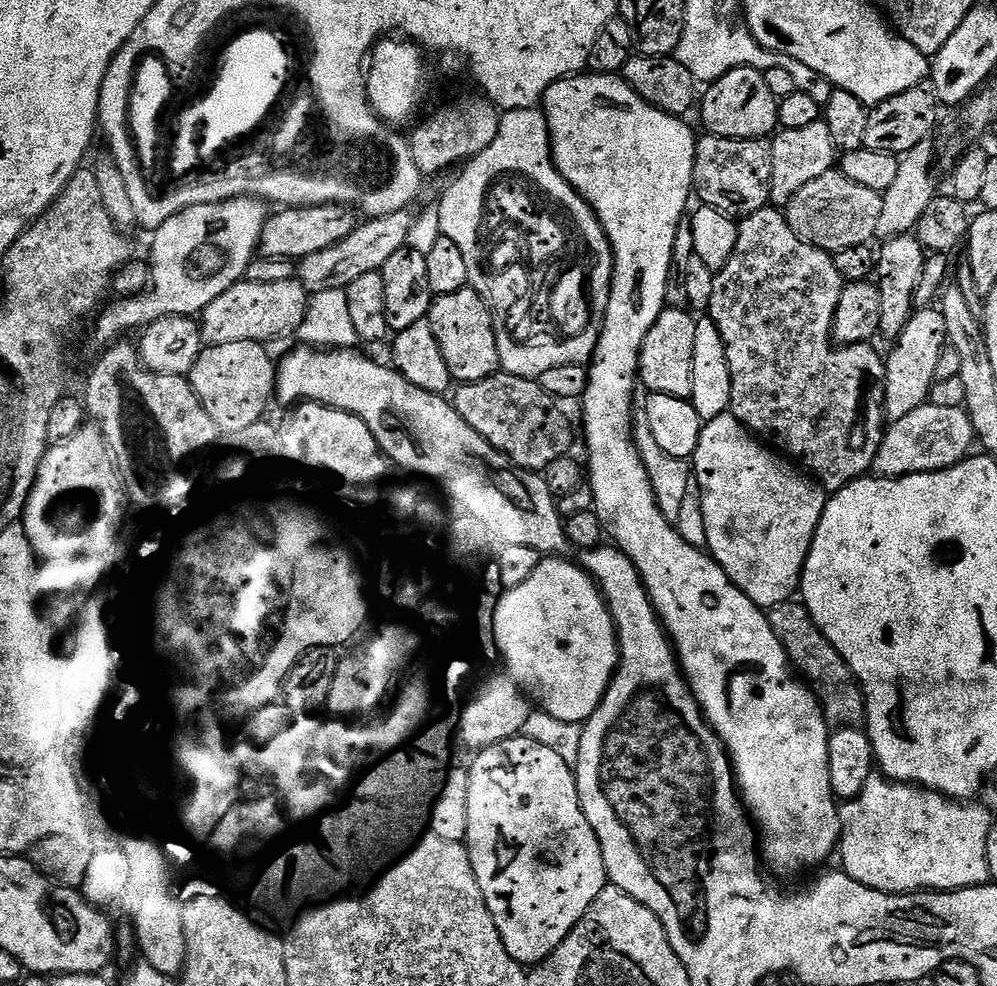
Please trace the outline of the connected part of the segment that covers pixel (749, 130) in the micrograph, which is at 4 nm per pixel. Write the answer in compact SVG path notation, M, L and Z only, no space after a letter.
M735 68L716 81L703 93L698 104L700 120L707 131L722 138L763 140L777 131L780 123L780 105L770 92L764 73L758 68Z

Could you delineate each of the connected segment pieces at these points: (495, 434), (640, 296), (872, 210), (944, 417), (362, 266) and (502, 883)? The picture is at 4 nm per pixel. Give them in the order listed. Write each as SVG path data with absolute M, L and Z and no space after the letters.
M495 372L490 378L482 378L478 382L460 384L455 389L454 407L468 425L490 446L494 446L505 456L512 459L513 464L518 468L527 468L529 472L543 473L544 469L550 466L558 458L569 455L573 451L572 443L578 440L578 428L572 425L568 417L565 405L550 390L543 388L539 379L527 376L515 376L509 372Z
M585 70L574 76L566 76L554 82L542 97L542 109L545 120L548 123L549 138L552 140L552 158L557 169L570 182L570 186L576 188L576 193L587 201L596 211L596 217L602 222L602 226L608 235L608 241L612 243L612 254L614 263L612 265L612 285L609 298L609 306L605 312L604 326L600 332L600 341L596 346L596 354L588 368L588 389L582 398L584 404L584 428L582 424L582 436L588 439L588 452L592 457L586 460L586 468L590 473L590 486L595 490L596 508L601 517L610 525L610 532L616 535L615 543L632 558L633 564L641 573L641 579L645 582L645 587L649 590L649 596L656 607L656 613L660 617L677 653L684 675L688 677L688 683L692 685L696 699L699 700L705 711L710 715L713 727L717 735L724 741L732 766L737 777L738 791L750 813L751 819L758 825L759 831L764 832L768 837L762 840L762 856L768 864L780 876L796 876L803 868L816 868L823 860L828 860L837 851L840 843L840 809L838 801L832 795L832 782L830 780L830 758L828 757L828 737L830 735L830 725L828 717L824 715L823 707L816 699L815 691L794 671L794 665L788 659L788 651L782 646L778 634L768 621L768 612L759 608L745 592L738 590L734 582L722 570L722 566L712 559L707 551L696 548L680 533L679 527L675 523L667 520L666 515L659 508L659 500L655 496L655 488L651 484L650 474L644 465L634 439L632 395L638 389L638 377L640 375L640 351L646 342L646 334L650 334L650 326L658 322L658 318L664 313L668 298L668 278L674 271L672 262L672 251L676 241L676 231L680 221L685 219L684 207L688 204L688 195L693 195L692 175L694 174L694 154L696 153L697 133L692 133L692 128L687 123L687 119L671 116L668 112L656 108L650 102L646 102L635 90L624 81L623 75L609 74L599 70Z
M833 170L802 186L802 190L798 190L798 194L794 194L794 198L786 205L786 215L794 234L815 248L835 254L838 250L846 250L846 246L869 243L876 236L883 201L881 193L866 190L866 186L858 186L858 182L850 182L850 178L846 178L839 170Z
M929 402L906 414L906 418L898 418L887 425L871 471L877 476L891 477L941 472L967 460L976 443L976 430L964 408L934 406Z
M411 211L394 212L385 216L374 216L357 223L356 229L332 246L324 250L314 250L312 254L301 256L298 261L298 279L309 293L315 294L327 288L347 289L354 278L362 274L378 272L384 267L390 254L409 243L414 216Z
M521 734L515 740L504 741L492 749L485 749L478 760L470 764L472 777L470 778L470 830L466 847L472 855L472 865L478 878L478 886L482 886L482 894L486 898L486 906L498 926L498 934L510 954L521 966L536 966L548 959L566 937L576 929L576 925L592 910L592 903L602 894L604 888L609 887L608 870L604 865L602 846L582 810L582 802L576 785L576 773L573 765L566 763L550 746L542 746L538 742L528 739Z

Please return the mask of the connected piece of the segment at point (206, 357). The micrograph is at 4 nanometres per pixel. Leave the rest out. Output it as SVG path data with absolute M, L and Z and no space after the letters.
M242 340L207 345L186 379L202 406L206 406L206 414L214 418L217 429L227 434L250 426L250 422L265 415L264 407L276 391L276 369L277 365L268 357L268 348L261 341Z

